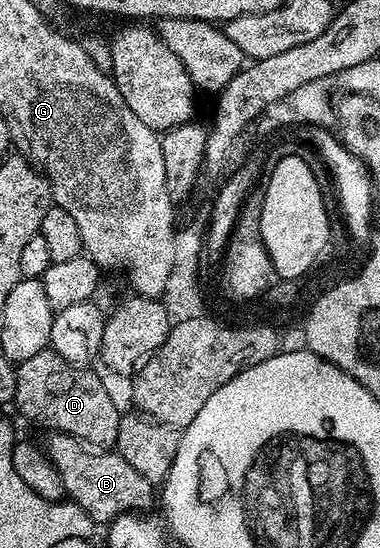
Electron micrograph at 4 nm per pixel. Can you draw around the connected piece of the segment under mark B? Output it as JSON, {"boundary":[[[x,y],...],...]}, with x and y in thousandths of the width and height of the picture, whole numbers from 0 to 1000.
{"boundary":[[[129,788],[124,799],[129,805],[116,805],[113,816],[145,858],[155,858],[155,869],[166,872],[171,905],[189,918],[205,920],[258,958],[284,958],[316,942],[379,936],[379,927],[400,923],[408,887],[395,876],[376,872],[376,865],[366,865],[355,850],[342,850],[305,821],[237,821],[221,803],[163,788]]]}

